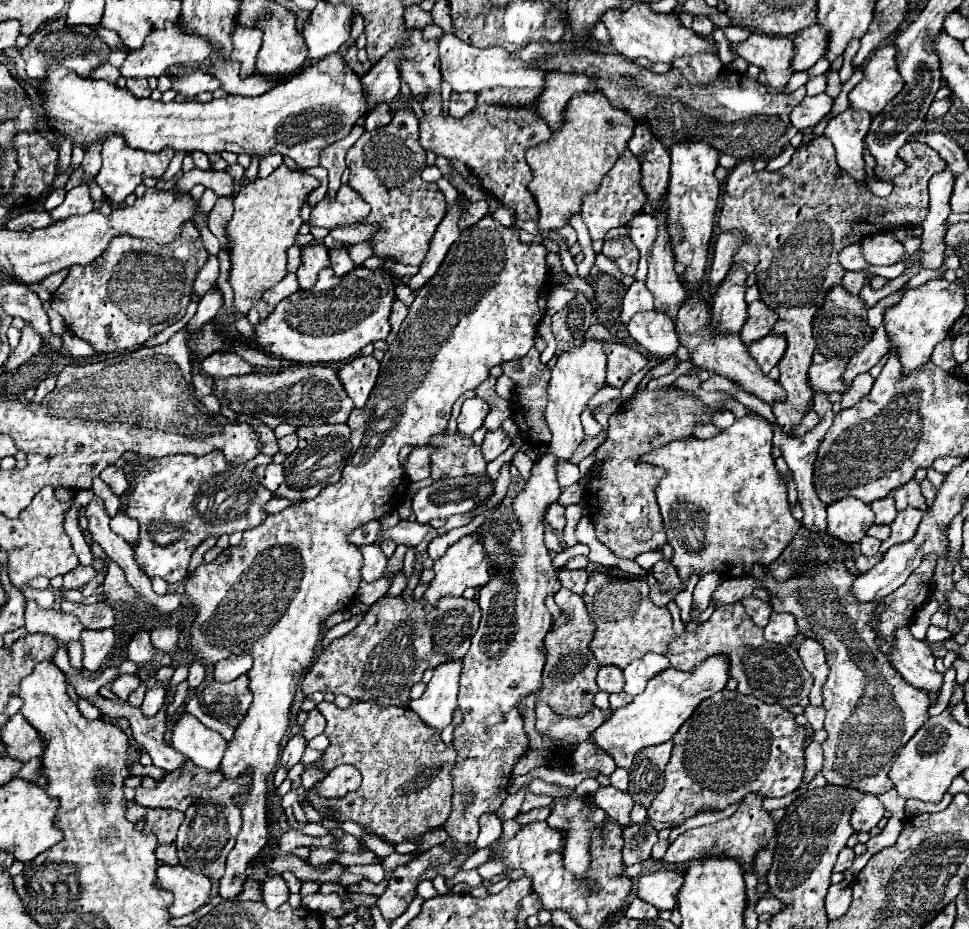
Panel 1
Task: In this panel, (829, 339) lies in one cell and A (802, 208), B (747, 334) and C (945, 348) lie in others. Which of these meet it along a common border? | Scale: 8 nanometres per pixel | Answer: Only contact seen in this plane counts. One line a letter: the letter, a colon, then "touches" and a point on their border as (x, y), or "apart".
A: touches (813, 318)
B: apart
C: apart

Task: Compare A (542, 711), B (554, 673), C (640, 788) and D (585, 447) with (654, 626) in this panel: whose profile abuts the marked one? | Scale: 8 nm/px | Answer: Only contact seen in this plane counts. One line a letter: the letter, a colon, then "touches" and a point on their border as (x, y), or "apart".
A: apart
B: touches (594, 633)
C: apart
D: apart

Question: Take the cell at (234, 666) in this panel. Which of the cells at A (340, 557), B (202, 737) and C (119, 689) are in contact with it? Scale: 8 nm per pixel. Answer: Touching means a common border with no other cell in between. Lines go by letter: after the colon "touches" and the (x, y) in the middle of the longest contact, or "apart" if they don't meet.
A: touches (238, 655)
B: apart
C: apart

